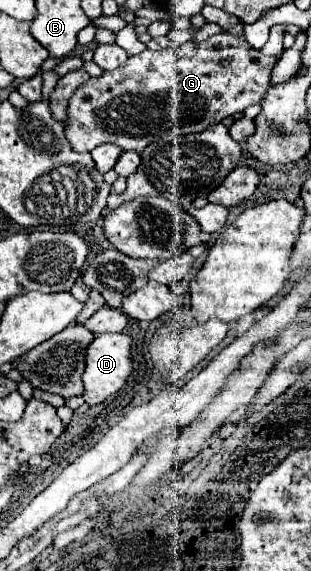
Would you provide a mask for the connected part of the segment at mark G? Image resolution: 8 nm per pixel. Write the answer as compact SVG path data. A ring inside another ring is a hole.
M230 32L214 34L204 42L190 40L160 52L146 48L142 54L130 56L116 70L90 78L86 86L82 84L72 94L66 108L66 140L76 152L90 152L106 142L116 144L124 152L142 152L150 142L158 142L168 134L180 136L206 130L206 126L236 116L250 104L260 102L270 88L270 66L274 66L274 56L264 56L260 50L252 48L244 36Z

